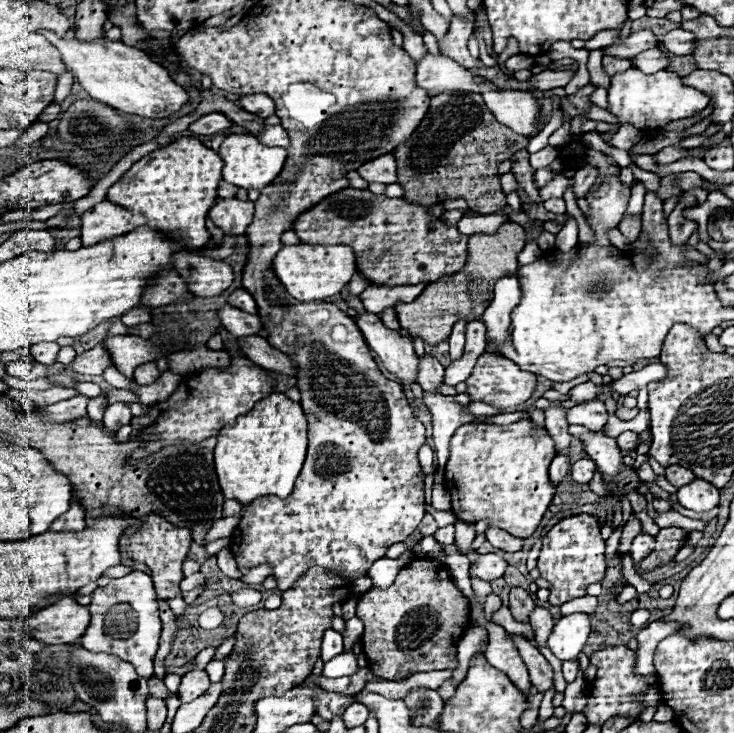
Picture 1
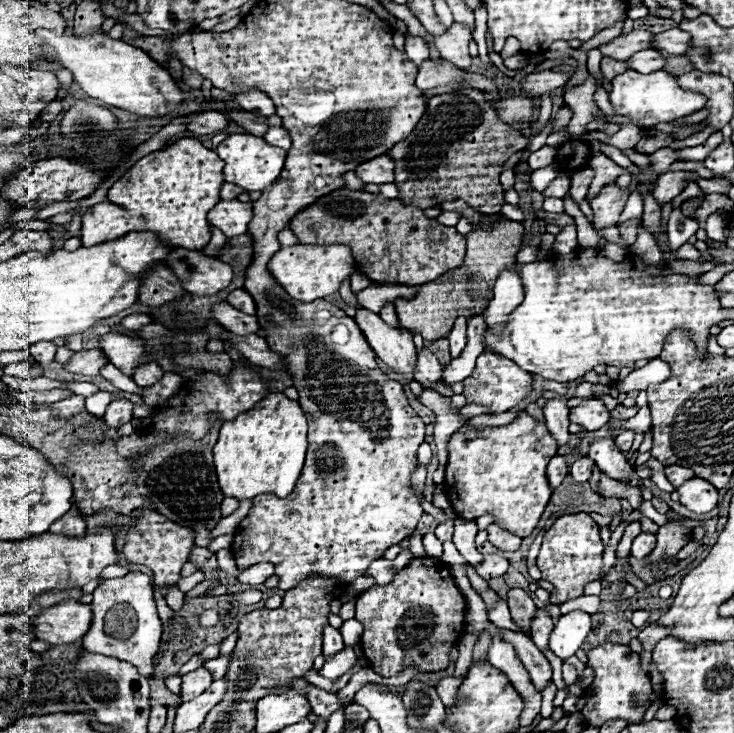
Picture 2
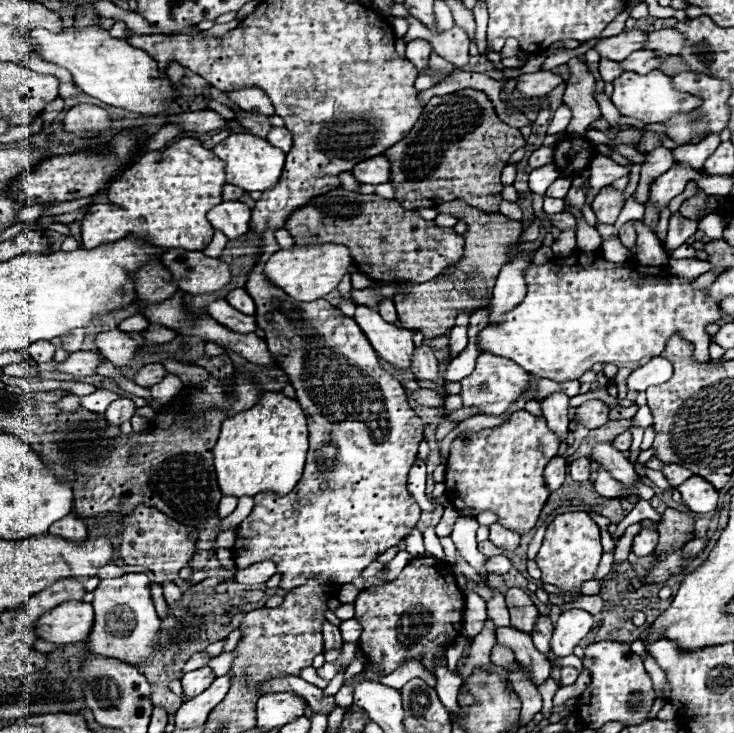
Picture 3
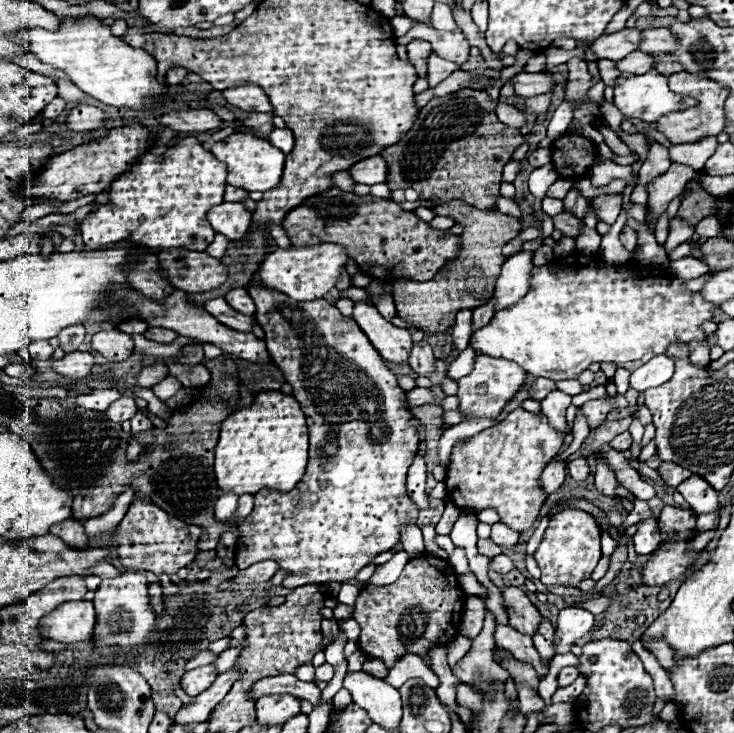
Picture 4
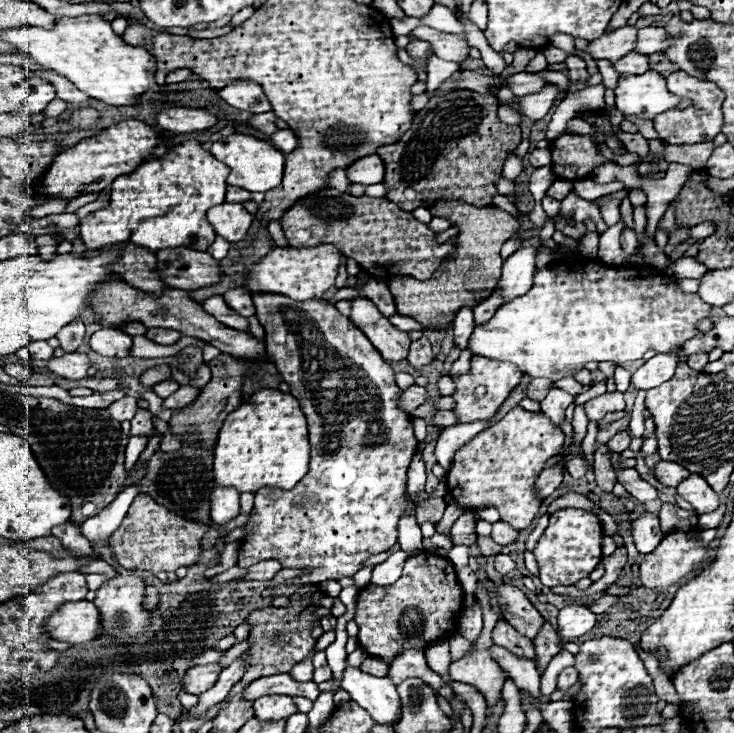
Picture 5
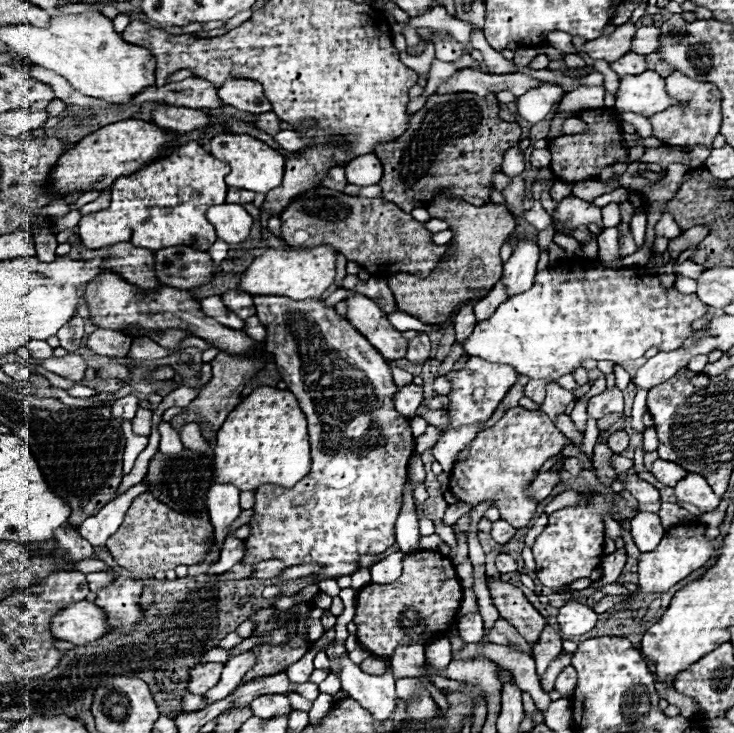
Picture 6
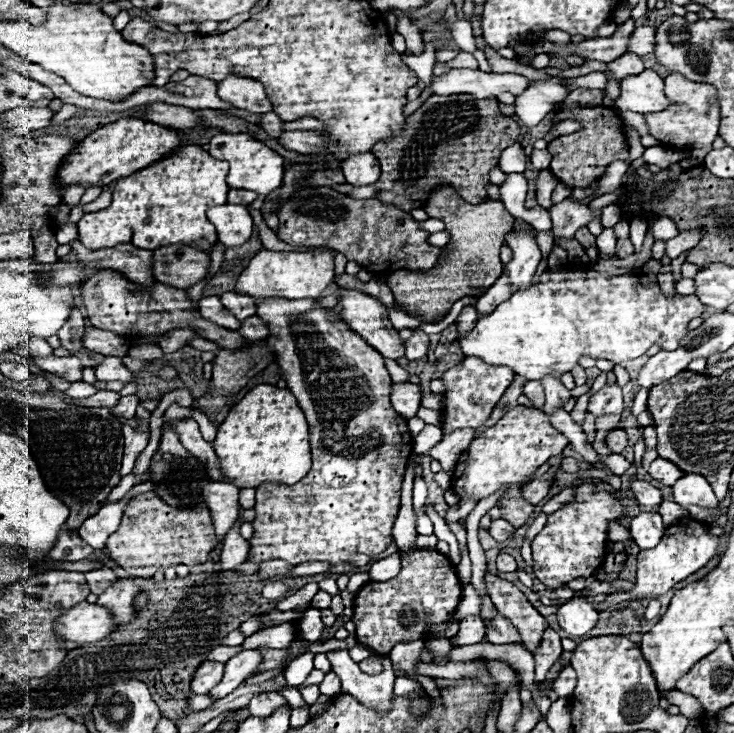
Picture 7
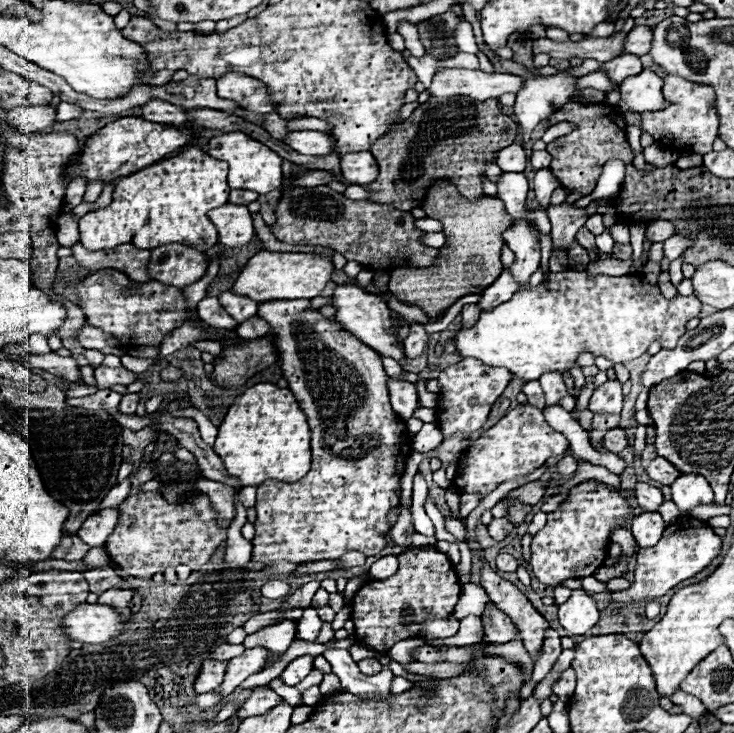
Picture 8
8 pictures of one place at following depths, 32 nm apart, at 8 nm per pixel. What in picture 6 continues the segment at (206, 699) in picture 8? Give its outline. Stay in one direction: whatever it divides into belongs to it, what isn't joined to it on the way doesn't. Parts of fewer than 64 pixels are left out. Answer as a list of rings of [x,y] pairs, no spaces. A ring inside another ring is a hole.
[[[186,692],[184,696],[182,696],[182,708],[184,708],[184,712],[192,712],[194,708],[198,710],[202,706],[202,696],[194,696],[194,694],[190,694],[190,692]]]

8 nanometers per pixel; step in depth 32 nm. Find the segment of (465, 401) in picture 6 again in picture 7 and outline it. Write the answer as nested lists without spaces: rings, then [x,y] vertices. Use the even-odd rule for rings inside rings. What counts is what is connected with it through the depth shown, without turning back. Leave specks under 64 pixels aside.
[[[472,356],[472,358],[464,358],[460,366],[450,368],[440,378],[446,382],[448,388],[446,406],[444,406],[446,424],[442,428],[444,434],[448,434],[458,428],[480,428],[490,418],[494,406],[498,404],[506,388],[514,382],[514,372],[510,372],[510,368],[486,364],[484,360],[474,360]]]

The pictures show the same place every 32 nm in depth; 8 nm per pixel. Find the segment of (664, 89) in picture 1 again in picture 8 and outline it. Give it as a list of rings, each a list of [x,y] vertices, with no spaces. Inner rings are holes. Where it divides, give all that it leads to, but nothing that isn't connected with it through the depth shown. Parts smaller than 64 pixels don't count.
[[[644,70],[638,76],[628,76],[620,84],[620,102],[616,104],[618,110],[626,112],[656,112],[666,108],[666,98],[662,96],[662,78],[652,72]]]

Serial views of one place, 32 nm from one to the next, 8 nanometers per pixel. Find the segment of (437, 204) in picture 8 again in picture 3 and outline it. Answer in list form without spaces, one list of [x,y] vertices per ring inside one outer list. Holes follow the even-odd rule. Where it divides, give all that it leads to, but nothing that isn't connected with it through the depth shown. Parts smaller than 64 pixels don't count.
[[[462,200],[444,202],[438,206],[440,214],[454,214],[458,220],[464,220],[468,224],[468,232],[464,234],[466,246],[462,260],[454,266],[444,270],[438,278],[424,282],[424,284],[398,284],[408,290],[408,294],[394,296],[398,320],[404,328],[422,332],[424,338],[438,338],[448,334],[448,330],[454,326],[454,320],[458,312],[476,312],[478,308],[486,308],[492,300],[492,288],[496,282],[498,272],[504,264],[508,264],[512,258],[508,250],[518,242],[520,234],[524,232],[522,224],[518,220],[510,220],[502,214],[486,214],[472,206],[468,206]]]

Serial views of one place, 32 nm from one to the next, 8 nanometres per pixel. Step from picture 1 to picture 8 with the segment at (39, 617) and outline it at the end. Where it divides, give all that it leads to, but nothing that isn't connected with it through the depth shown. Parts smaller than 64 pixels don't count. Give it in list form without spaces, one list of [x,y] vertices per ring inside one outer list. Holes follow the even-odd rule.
[[[78,604],[74,612],[68,612],[62,618],[62,632],[70,640],[82,644],[100,644],[112,640],[116,634],[126,630],[128,622],[122,622],[114,608],[104,604]]]

